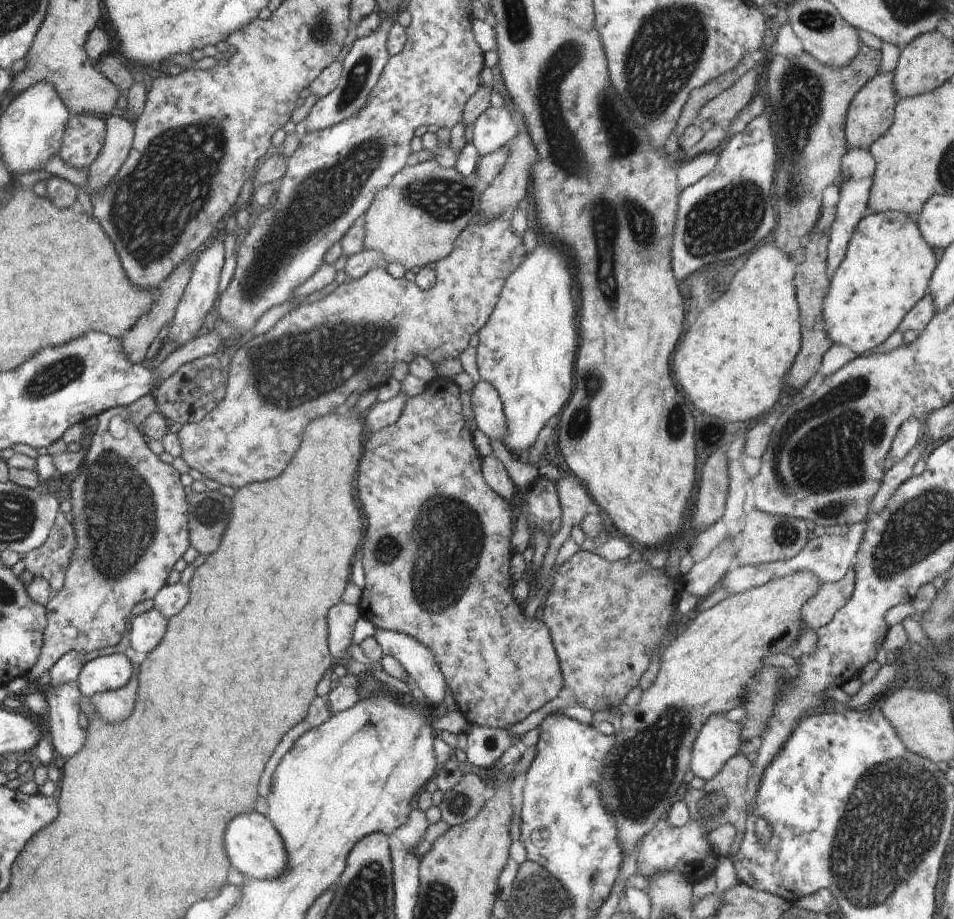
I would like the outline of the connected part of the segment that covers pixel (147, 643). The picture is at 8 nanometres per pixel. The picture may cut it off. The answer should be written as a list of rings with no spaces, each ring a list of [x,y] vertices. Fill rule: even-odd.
[[[156,607],[134,617],[130,628],[130,646],[142,658],[164,638],[168,619]]]

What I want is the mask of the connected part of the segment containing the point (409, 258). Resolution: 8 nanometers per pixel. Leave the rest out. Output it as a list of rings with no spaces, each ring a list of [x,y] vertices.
[[[434,159],[422,161],[415,165],[406,165],[397,172],[380,191],[375,192],[370,206],[363,214],[365,218],[364,246],[367,251],[378,251],[387,262],[401,264],[405,271],[416,268],[434,266],[445,259],[453,249],[454,241],[468,226],[474,214],[479,214],[479,204],[484,182],[478,180],[475,173],[467,177],[460,175],[454,167],[447,169]]]

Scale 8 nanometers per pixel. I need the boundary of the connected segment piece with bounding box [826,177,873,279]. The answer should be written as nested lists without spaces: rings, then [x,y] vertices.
[[[866,177],[860,180],[839,182],[840,200],[836,207],[835,219],[829,230],[827,244],[827,276],[832,279],[848,250],[856,225],[873,210],[867,203],[873,180]]]

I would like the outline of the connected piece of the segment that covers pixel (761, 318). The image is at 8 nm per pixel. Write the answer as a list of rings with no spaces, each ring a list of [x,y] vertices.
[[[768,241],[764,246],[760,246],[755,252],[748,256],[744,266],[735,273],[735,276],[729,284],[729,290],[726,291],[716,301],[712,302],[692,321],[692,328],[684,334],[678,350],[674,352],[674,374],[676,380],[680,382],[682,390],[688,394],[688,398],[702,410],[705,414],[718,416],[726,422],[746,422],[746,420],[754,420],[758,416],[764,416],[771,410],[778,408],[778,398],[782,394],[783,384],[785,383],[786,373],[793,365],[797,354],[801,347],[801,326],[799,323],[799,304],[797,303],[796,291],[794,286],[794,277],[796,274],[795,266],[797,263],[792,257],[789,257],[785,252],[782,252],[775,244],[770,244]]]

